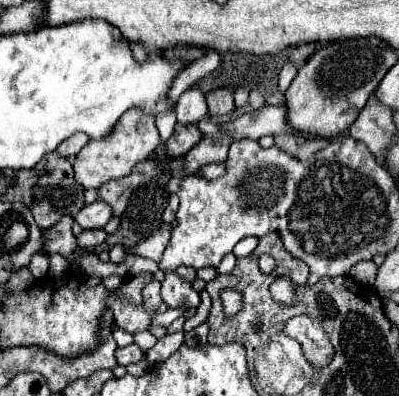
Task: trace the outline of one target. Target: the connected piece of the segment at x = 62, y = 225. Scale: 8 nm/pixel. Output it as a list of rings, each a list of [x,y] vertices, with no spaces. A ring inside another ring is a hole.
[[[65,216],[65,218],[61,218],[59,224],[55,224],[53,228],[47,230],[47,234],[45,234],[47,242],[43,244],[43,246],[47,246],[47,248],[43,248],[45,254],[59,252],[65,258],[73,256],[73,252],[77,250],[77,246],[75,246],[75,236],[71,232],[71,224],[73,224],[73,218]]]

